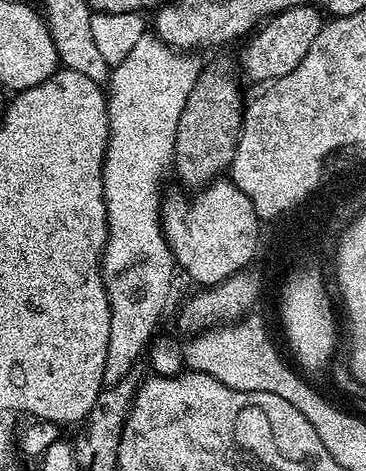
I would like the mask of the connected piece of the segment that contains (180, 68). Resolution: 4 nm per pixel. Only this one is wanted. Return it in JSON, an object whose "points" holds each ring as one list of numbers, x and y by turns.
{"points":[[145,32,126,58,114,66,106,83,108,147,104,153,102,184,108,213,108,239,104,245,104,256,100,260,100,274,104,277,106,296,110,300,110,348,106,348,105,386,118,384,126,372,137,369,136,361,139,358,141,360,157,333,156,325,172,294,174,259,172,249,164,239,164,226,160,222,160,181,173,165,178,120,182,116,182,108,186,108,186,96,190,96,202,69,201,63,196,63,192,58,195,57,191,53,181,52]]}

